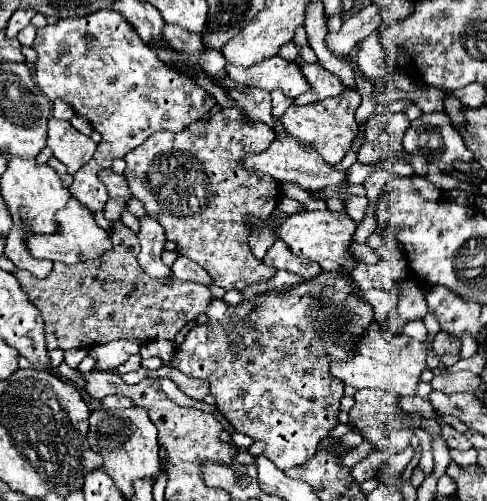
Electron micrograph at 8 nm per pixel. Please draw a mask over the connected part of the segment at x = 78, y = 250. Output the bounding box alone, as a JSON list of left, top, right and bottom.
[27,199,113,265]

